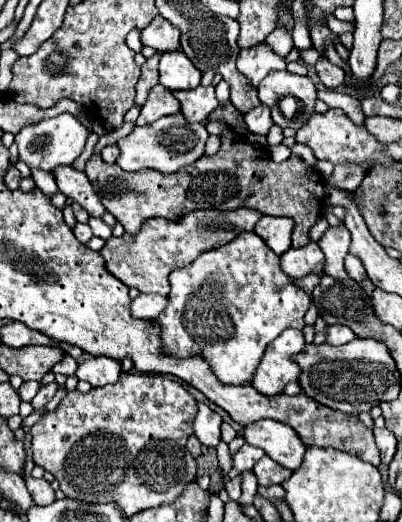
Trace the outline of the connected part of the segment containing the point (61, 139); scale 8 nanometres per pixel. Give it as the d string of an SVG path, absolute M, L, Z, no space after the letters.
M60 114L56 118L42 120L38 124L22 128L22 132L16 134L16 144L20 150L20 158L30 168L42 168L42 170L52 172L56 166L72 164L82 154L88 134L90 134L90 130L82 122L78 122L74 116Z

